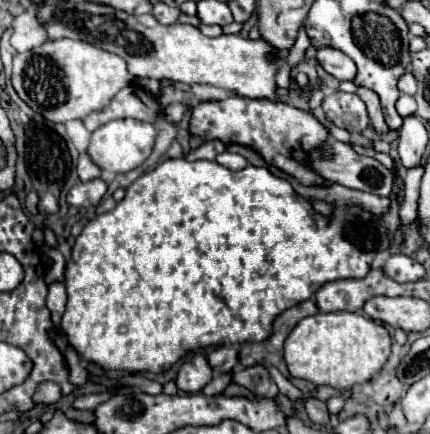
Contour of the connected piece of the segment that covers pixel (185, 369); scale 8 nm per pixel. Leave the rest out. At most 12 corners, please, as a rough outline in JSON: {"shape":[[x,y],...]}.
{"shape":[[203,354],[187,360],[175,378],[181,392],[195,394],[213,372]]}

